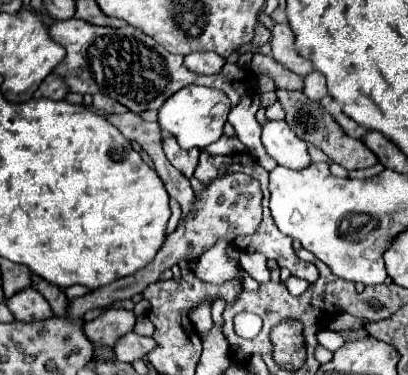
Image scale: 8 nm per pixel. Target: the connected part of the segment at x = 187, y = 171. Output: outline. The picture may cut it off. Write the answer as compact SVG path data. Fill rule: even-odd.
M170 136L164 140L164 152L166 152L166 158L170 160L172 166L176 166L186 178L190 178L194 174L194 168L198 164L198 154L200 150L196 148L190 148L190 150L184 150L176 144L176 138Z

